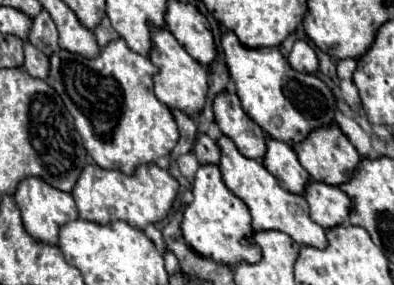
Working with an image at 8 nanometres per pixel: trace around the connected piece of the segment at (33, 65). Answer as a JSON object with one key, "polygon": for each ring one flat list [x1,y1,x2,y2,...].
{"polygon":[[24,42,24,56,24,70,34,78,48,80,48,56,28,42]]}

